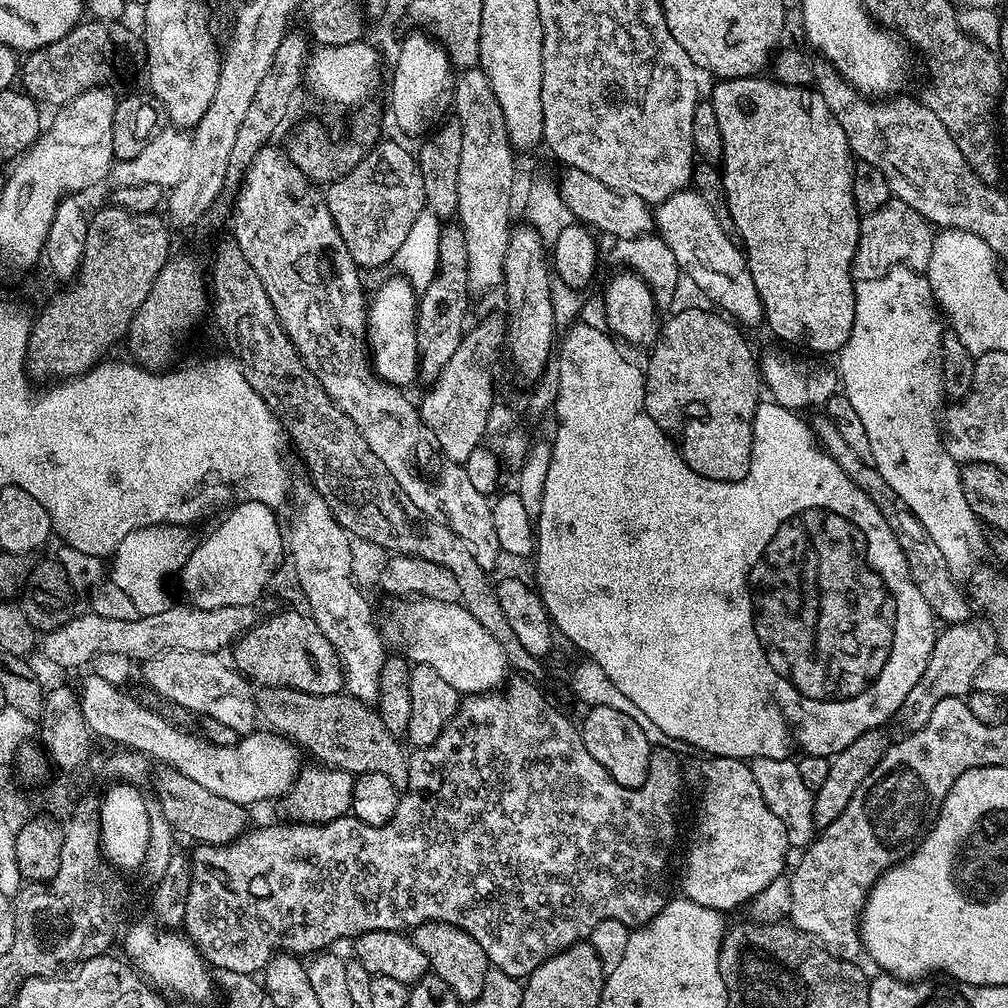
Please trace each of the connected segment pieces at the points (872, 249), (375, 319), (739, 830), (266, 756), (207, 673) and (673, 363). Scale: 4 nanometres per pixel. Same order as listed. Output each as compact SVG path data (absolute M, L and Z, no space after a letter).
M895 198L886 206L878 206L860 221L860 237L852 259L852 279L869 280L886 274L891 268L907 266L917 270L927 269L934 235L933 225L923 220L906 202Z
M399 274L392 277L370 296L366 308L366 344L370 349L370 363L380 379L393 386L405 386L418 376L416 354L417 293Z
M708 756L701 760L704 761L696 776L696 792L700 795L696 800L696 841L684 860L684 877L680 884L684 887L683 895L698 902L698 906L728 914L731 908L736 908L739 904L747 905L770 882L785 875L784 863L790 855L788 831L782 818L778 818L778 814L766 806L766 800L754 782L752 769L745 761L729 756Z
M91 674L85 676L80 684L78 711L93 737L101 736L102 739L109 740L112 746L140 752L149 761L161 760L161 765L186 774L186 778L206 786L206 790L213 794L230 798L230 802L251 806L255 800L272 800L280 795L283 797L291 789L292 781L302 767L301 749L279 734L268 730L257 731L255 734L245 735L238 744L225 748L212 745L203 738L195 740L170 723L161 713L160 717L152 709L131 700L125 695L124 688L110 686L110 682Z
M163 652L143 661L142 668L145 682L164 702L182 706L200 718L214 718L240 734L251 733L257 727L258 713L253 689L249 681L235 667L230 666L223 655L214 652Z
M692 308L671 313L669 320L659 325L648 368L644 372L644 408L665 432L677 434L680 457L702 478L718 482L741 480L748 472L752 457L752 419L756 405L762 400L762 381L758 360L748 349L739 327L719 311Z

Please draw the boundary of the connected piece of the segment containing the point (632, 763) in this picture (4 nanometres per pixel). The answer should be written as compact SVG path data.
M610 706L589 707L584 716L584 724L579 725L580 737L594 762L618 782L618 786L637 788L646 782L648 767L652 757L653 745L649 744L646 735L638 726L638 722Z

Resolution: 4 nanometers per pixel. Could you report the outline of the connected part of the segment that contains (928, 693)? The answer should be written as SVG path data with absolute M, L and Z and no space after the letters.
M969 618L963 624L945 627L937 635L930 662L926 662L926 670L922 670L922 678L914 682L914 690L906 694L906 702L902 702L898 713L898 721L900 720L905 733L916 732L922 726L926 726L934 706L938 706L942 698L964 698L973 690L974 674L978 674L978 670L998 650L996 631L987 619L979 619Z

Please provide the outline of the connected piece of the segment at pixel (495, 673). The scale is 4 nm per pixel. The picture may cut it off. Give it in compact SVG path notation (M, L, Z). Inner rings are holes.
M409 599L407 602L396 602L392 608L392 624L400 635L400 644L403 655L412 664L425 664L430 666L454 690L461 694L479 694L481 692L495 692L509 679L510 665L502 646L494 642L493 636L479 624L474 614L466 610L463 604L446 604L437 600Z

